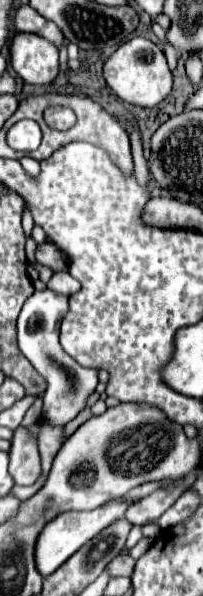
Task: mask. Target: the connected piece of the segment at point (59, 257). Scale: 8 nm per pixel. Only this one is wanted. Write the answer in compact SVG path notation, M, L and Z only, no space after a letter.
M43 243L43 245L37 245L37 253L35 253L37 261L45 267L49 267L53 273L55 271L67 271L67 259L63 255L63 251L53 245L53 243Z

